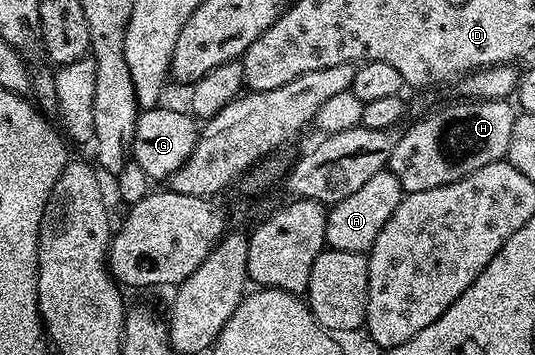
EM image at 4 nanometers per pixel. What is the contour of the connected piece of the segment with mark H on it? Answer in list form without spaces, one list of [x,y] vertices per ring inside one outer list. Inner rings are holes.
[[[503,99],[456,102],[431,112],[414,127],[400,132],[387,167],[399,181],[402,192],[423,193],[423,189],[451,185],[475,173],[475,169],[500,163],[508,156],[511,131],[515,129],[517,120],[514,104]]]

